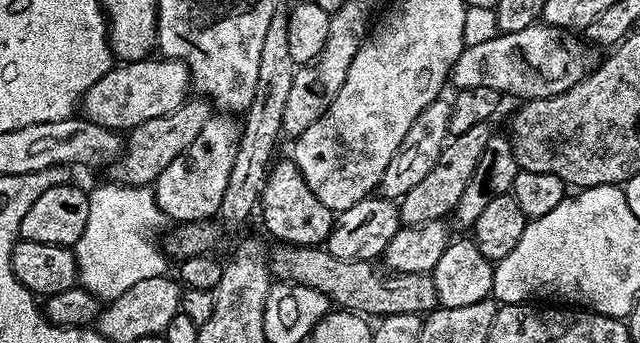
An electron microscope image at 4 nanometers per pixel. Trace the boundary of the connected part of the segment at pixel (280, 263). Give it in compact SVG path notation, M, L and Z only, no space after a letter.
M282 243L271 252L271 272L278 281L291 284L302 284L319 290L329 297L334 305L352 313L364 314L369 318L380 318L391 314L415 314L421 316L428 314L438 307L437 291L432 275L428 272L403 272L393 270L390 276L384 276L373 269L374 265L368 260L344 260L335 258L328 250L321 246L311 248L299 248L291 244Z

